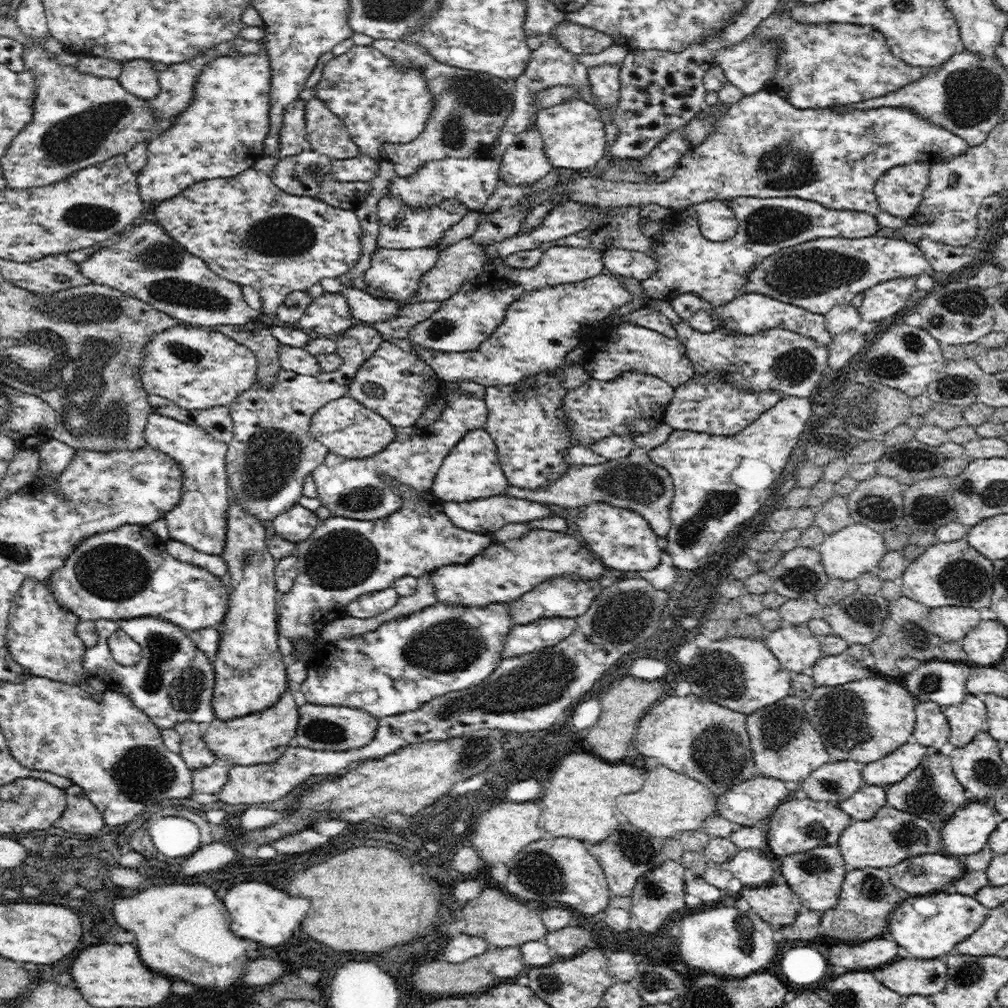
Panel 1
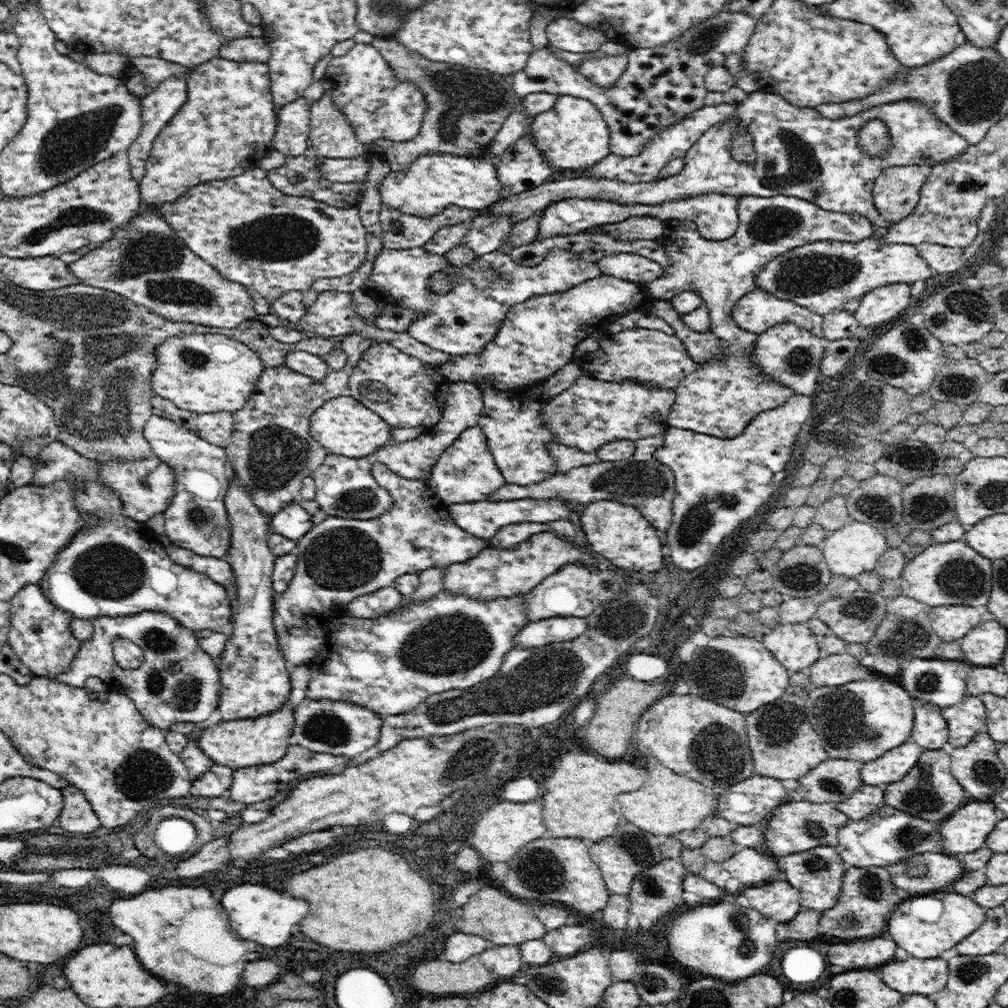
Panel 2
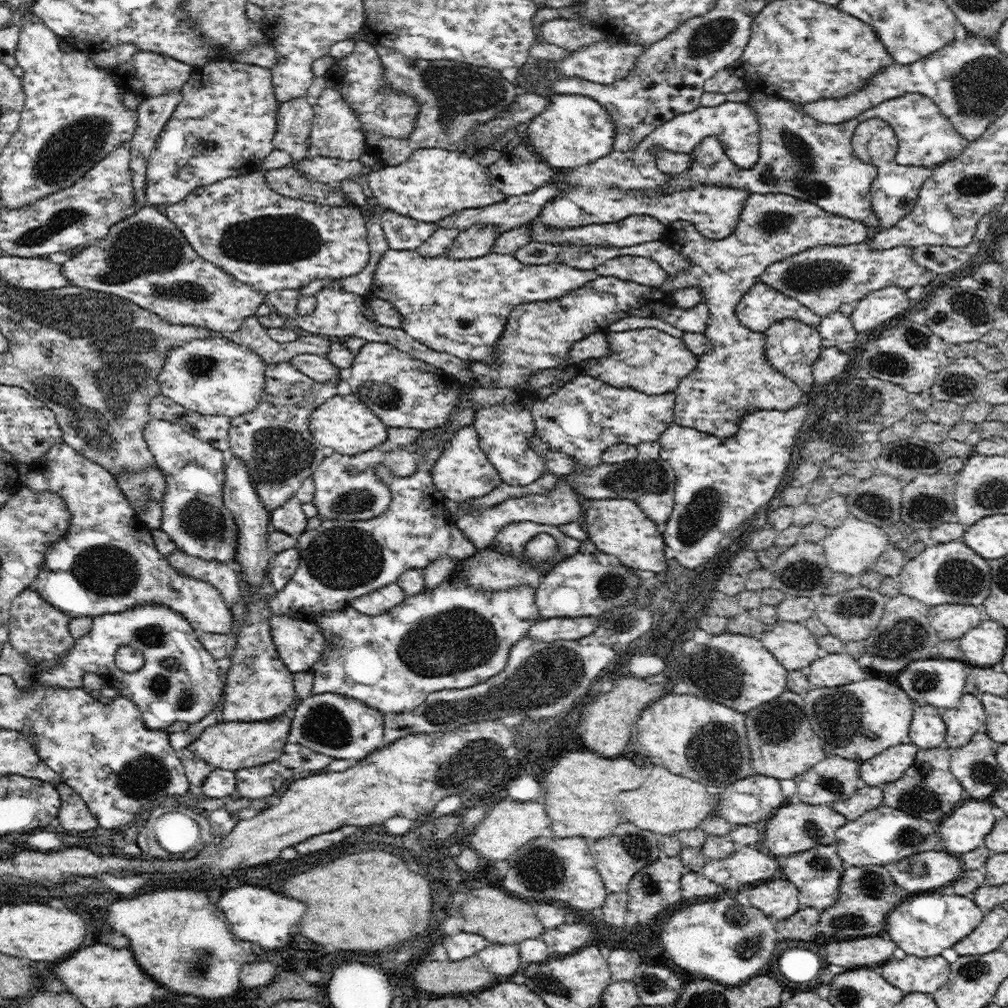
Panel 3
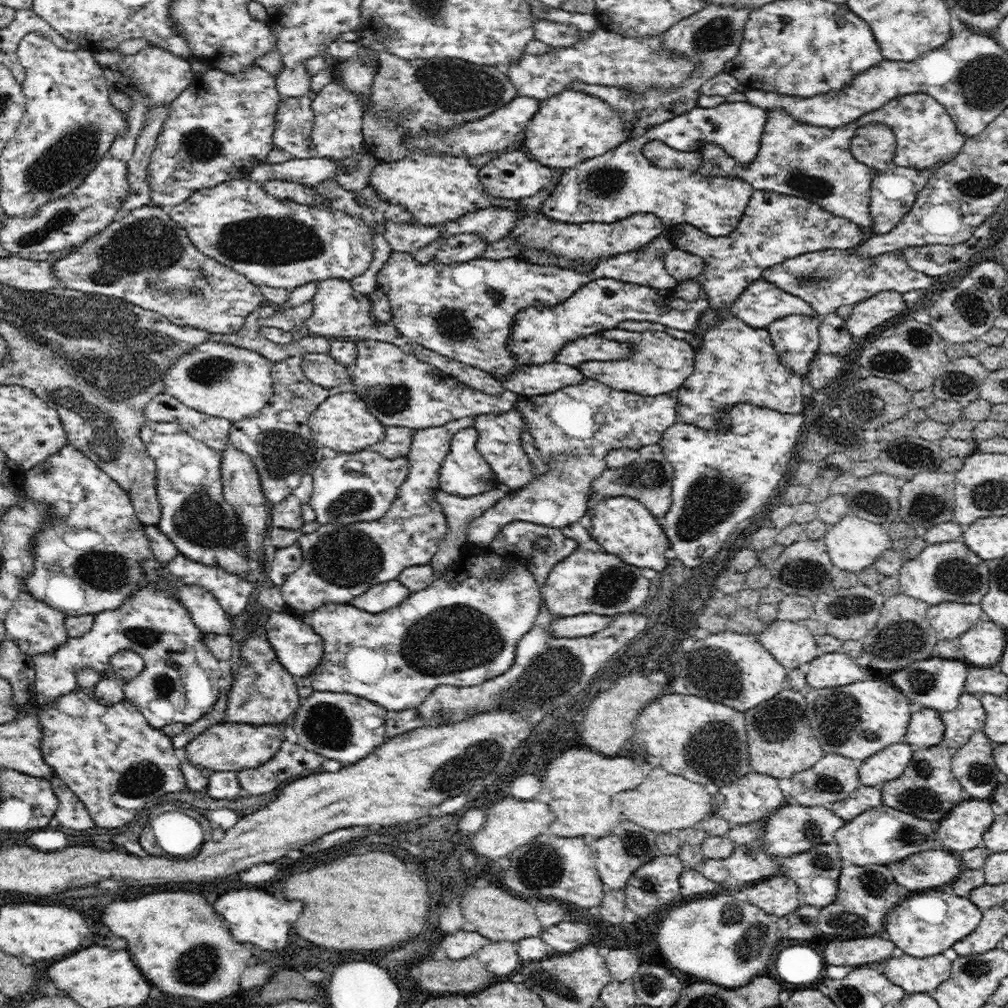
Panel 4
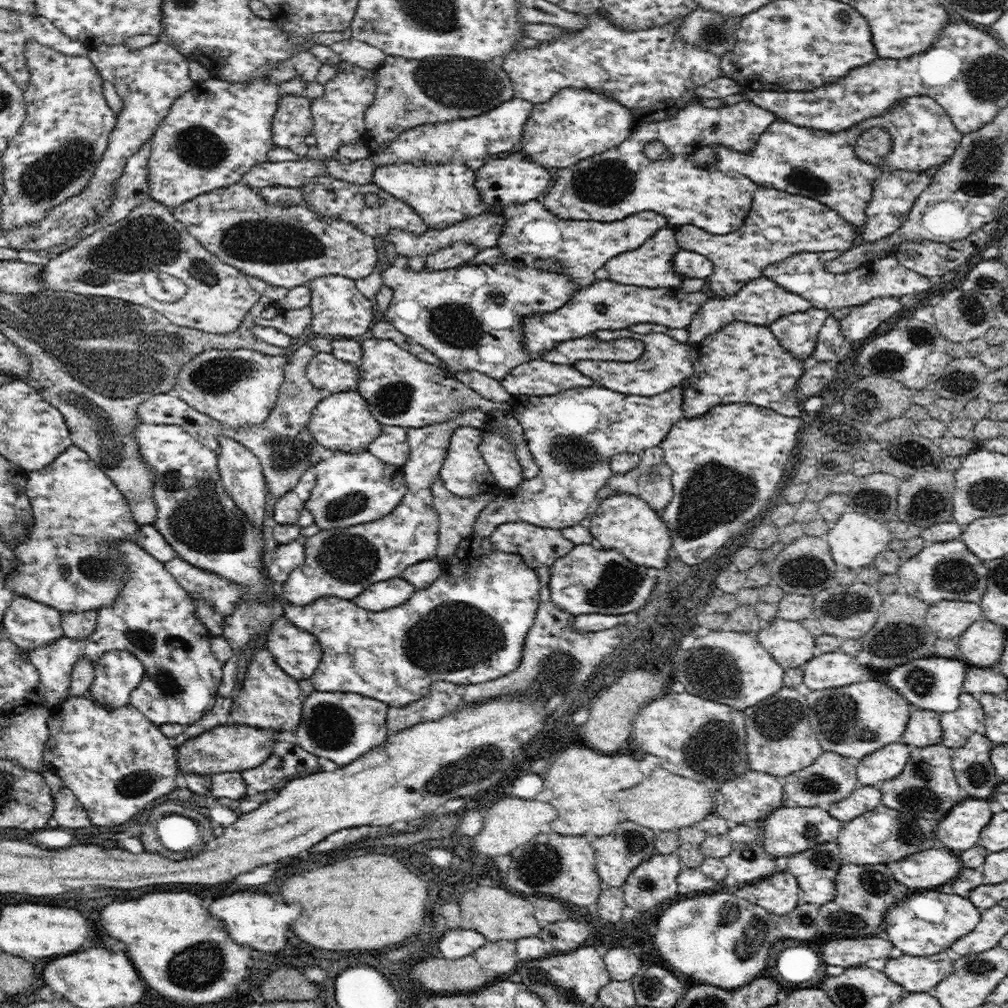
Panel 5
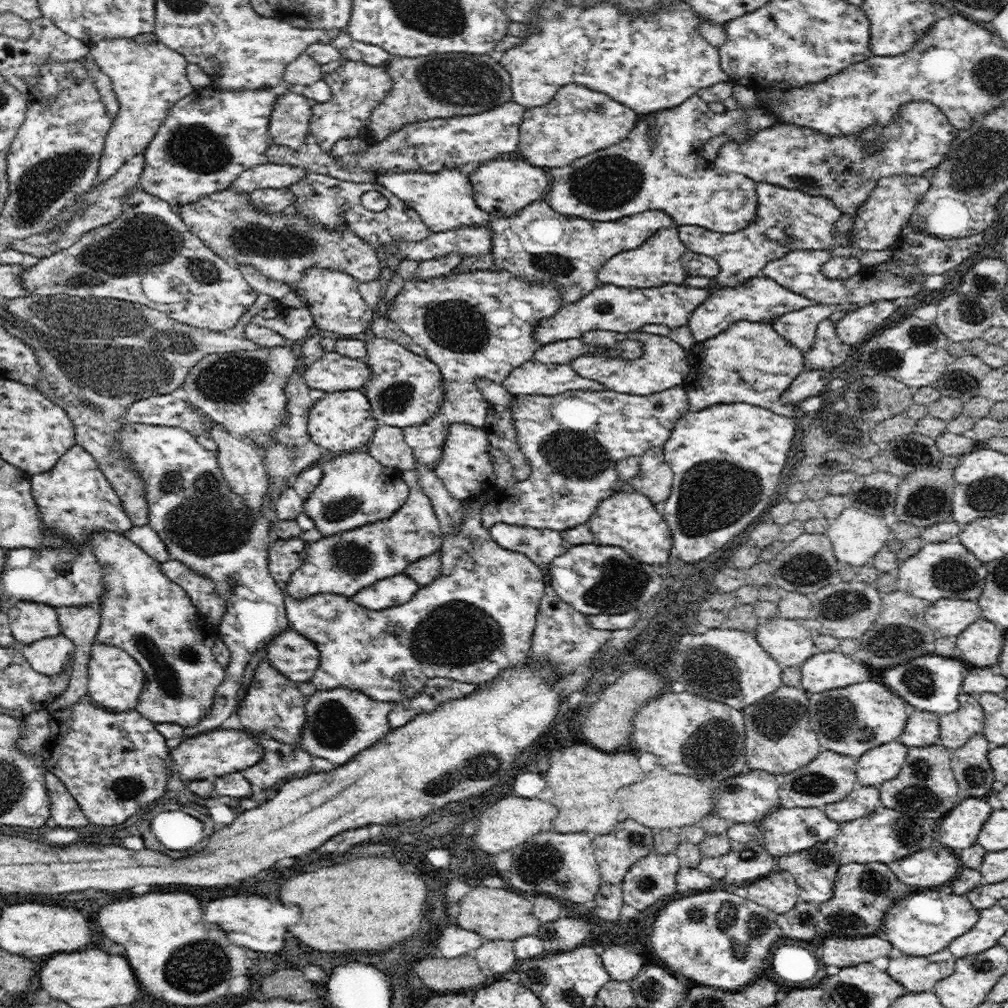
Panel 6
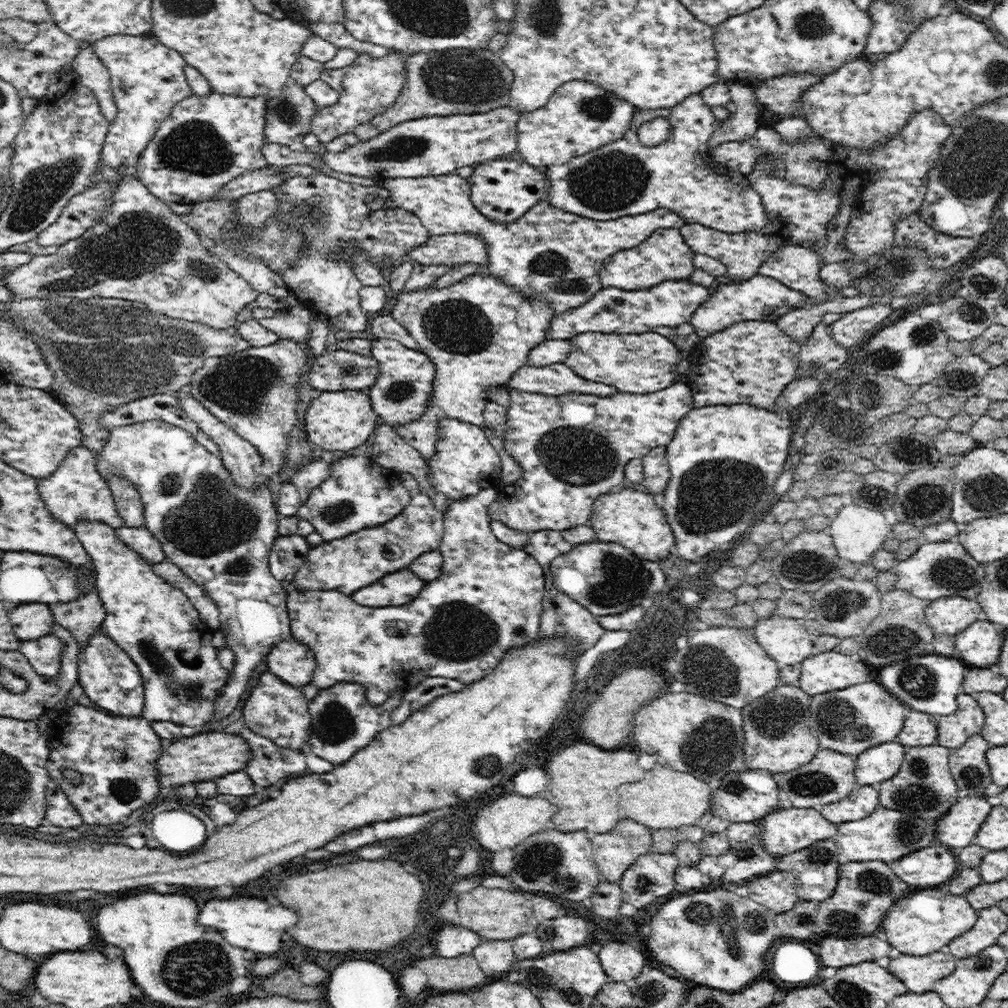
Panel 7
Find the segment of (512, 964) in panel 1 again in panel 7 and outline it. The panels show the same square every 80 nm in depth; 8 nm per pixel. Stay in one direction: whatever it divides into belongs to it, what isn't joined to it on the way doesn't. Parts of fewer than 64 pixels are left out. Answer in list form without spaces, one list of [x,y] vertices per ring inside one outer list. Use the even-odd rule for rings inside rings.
[[[484,940],[473,952],[478,965],[488,978],[493,972],[508,972],[516,960],[513,940]]]

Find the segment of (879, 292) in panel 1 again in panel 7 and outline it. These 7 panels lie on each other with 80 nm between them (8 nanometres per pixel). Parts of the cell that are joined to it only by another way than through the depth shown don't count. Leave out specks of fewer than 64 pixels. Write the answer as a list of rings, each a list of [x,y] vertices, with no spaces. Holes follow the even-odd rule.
[[[876,302],[866,308],[844,313],[830,325],[832,338],[844,348],[864,344],[880,330],[880,324],[892,312],[890,303]]]

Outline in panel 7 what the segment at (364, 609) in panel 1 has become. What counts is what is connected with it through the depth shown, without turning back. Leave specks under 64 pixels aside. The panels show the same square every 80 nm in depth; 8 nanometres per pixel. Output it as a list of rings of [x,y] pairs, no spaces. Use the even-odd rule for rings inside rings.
[[[406,567],[384,575],[374,584],[353,592],[351,596],[358,604],[372,608],[400,606],[414,600],[425,584],[412,569]]]

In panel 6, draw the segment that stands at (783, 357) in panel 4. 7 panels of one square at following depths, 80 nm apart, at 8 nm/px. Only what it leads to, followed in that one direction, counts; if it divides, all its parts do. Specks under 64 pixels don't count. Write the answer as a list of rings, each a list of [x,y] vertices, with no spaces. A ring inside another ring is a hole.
[[[814,303],[794,312],[783,314],[776,322],[773,322],[774,330],[781,334],[788,343],[796,346],[806,354],[814,344],[817,326],[828,316],[837,310],[848,311],[862,305],[825,305]]]

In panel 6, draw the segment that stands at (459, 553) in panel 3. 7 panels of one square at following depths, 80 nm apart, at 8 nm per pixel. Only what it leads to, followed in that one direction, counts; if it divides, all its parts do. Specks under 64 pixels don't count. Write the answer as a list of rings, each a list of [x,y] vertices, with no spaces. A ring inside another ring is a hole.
[[[490,268],[474,270],[455,275],[436,276],[430,280],[418,280],[417,275],[408,278],[400,292],[387,310],[387,317],[396,323],[402,332],[414,339],[427,354],[427,357],[438,365],[443,380],[443,403],[439,411],[426,424],[404,427],[403,433],[408,447],[413,449],[417,464],[436,470],[440,464],[444,444],[447,441],[449,426],[452,423],[468,423],[483,428],[490,402],[474,385],[474,380],[484,378],[492,382],[501,382],[511,370],[522,366],[524,362],[533,360],[534,353],[541,347],[534,339],[534,328],[540,320],[550,318],[559,311],[561,304],[561,288],[553,280],[528,282],[519,276],[512,276],[507,270]],[[416,469],[403,471],[403,480],[409,487],[408,498],[390,518],[340,534],[322,536],[316,542],[306,542],[305,568],[297,568],[292,573],[287,583],[287,594],[296,599],[307,599],[320,593],[352,598],[360,589],[404,573],[410,563],[440,551],[444,539],[440,521],[430,498],[420,487]]]

